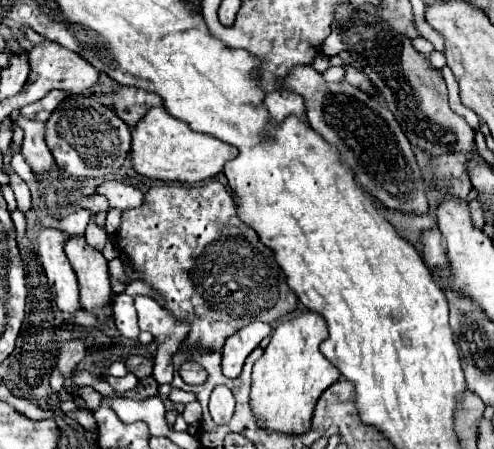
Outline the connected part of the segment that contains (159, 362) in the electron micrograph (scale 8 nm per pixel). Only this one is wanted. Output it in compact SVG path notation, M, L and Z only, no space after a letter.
M133 296L133 304L139 316L139 328L149 330L155 342L159 344L157 354L155 354L153 378L159 384L169 384L173 380L171 356L177 352L181 340L189 332L189 326L181 322L177 324L173 316L149 296Z

